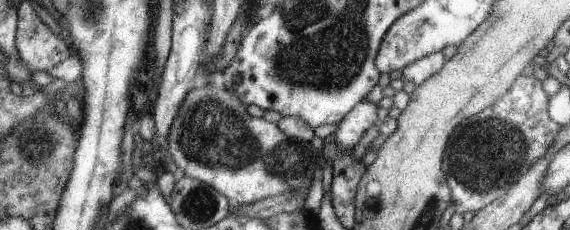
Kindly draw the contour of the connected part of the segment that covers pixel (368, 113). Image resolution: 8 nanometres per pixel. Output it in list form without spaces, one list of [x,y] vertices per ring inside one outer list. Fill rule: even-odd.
[[[360,100],[346,116],[339,121],[339,127],[333,134],[337,147],[344,152],[351,150],[361,137],[361,134],[373,123],[376,123],[377,104]]]

